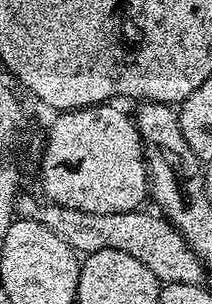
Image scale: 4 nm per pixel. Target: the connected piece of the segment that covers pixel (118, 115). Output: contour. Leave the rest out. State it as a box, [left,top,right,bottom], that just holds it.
[41,103,149,213]

